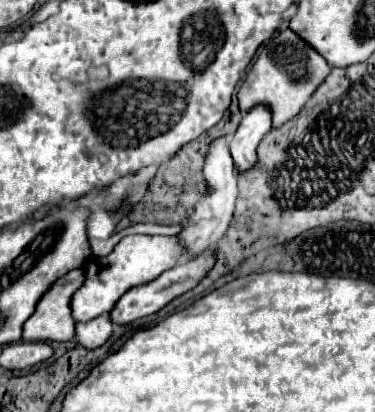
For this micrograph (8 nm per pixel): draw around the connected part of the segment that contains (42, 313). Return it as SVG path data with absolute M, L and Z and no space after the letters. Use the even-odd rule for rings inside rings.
M72 270L54 282L54 286L42 296L36 312L26 320L22 338L26 342L68 342L74 340L76 322L72 318L70 300L74 292L84 284L84 272Z

